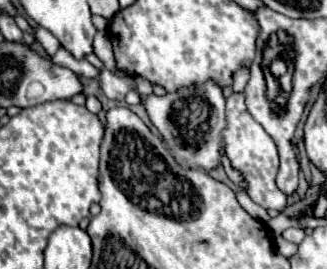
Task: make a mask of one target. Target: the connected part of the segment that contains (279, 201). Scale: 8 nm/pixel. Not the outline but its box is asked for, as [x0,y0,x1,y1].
[227,93,287,211]

